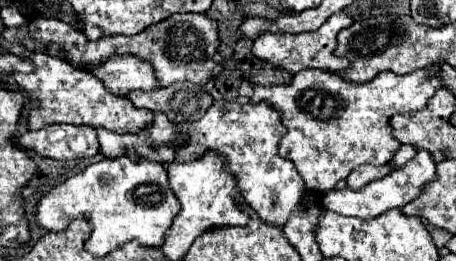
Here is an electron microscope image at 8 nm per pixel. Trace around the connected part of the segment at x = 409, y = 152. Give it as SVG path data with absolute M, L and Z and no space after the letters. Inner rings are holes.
M401 146L399 148L399 152L393 156L393 164L395 164L395 168L399 168L399 166L403 166L405 162L409 162L413 156L417 154L417 150L415 150L415 146Z

